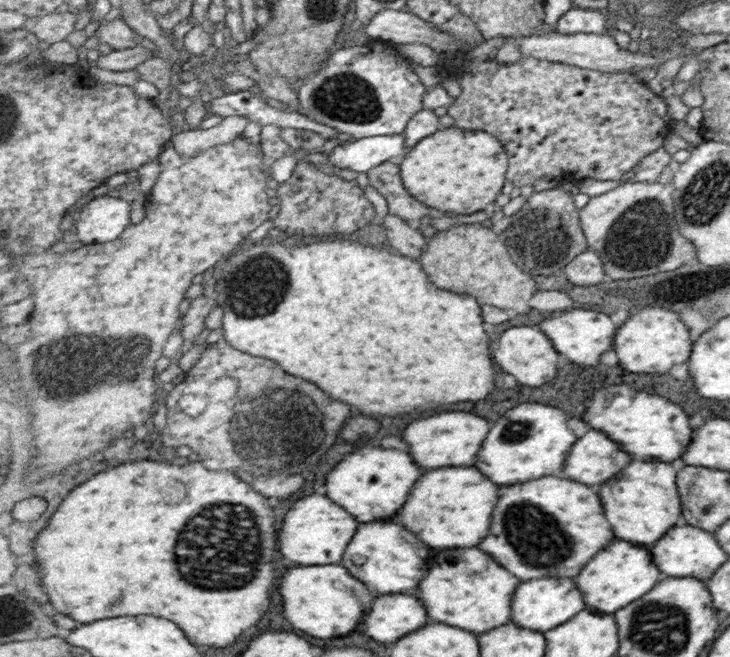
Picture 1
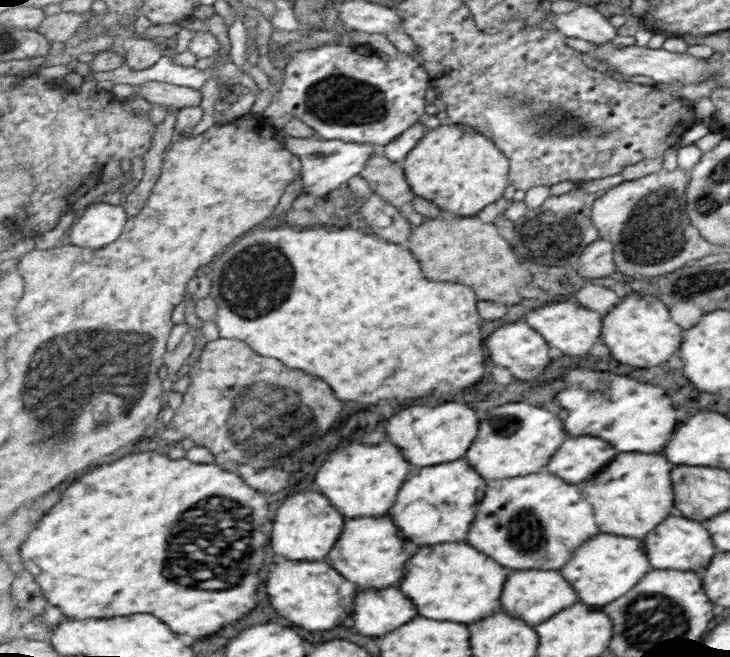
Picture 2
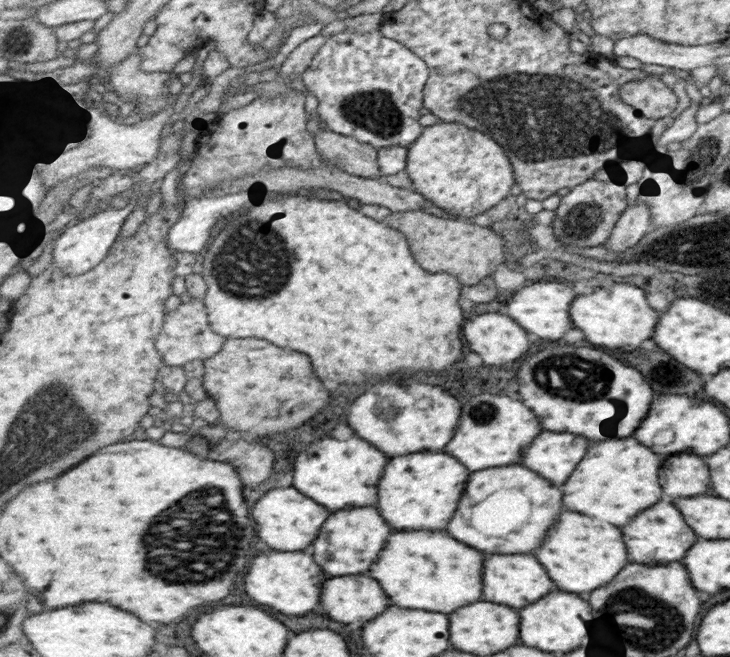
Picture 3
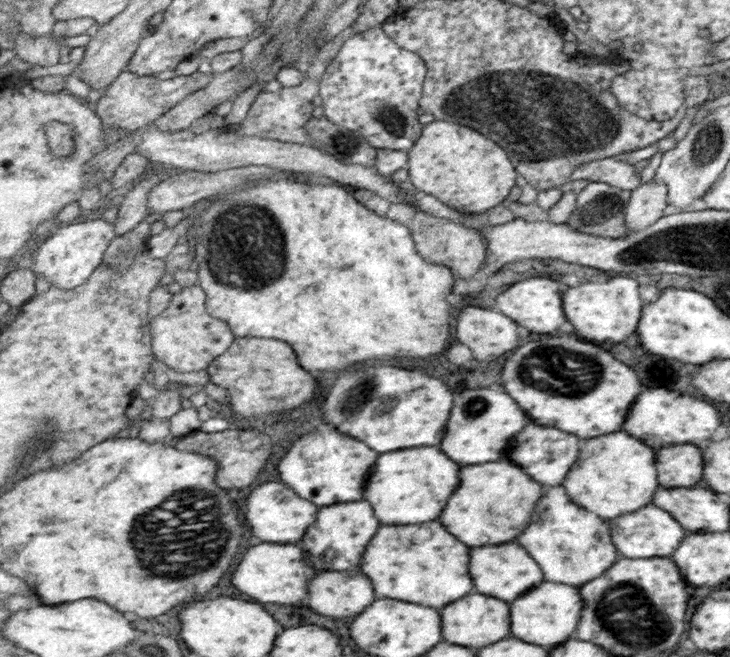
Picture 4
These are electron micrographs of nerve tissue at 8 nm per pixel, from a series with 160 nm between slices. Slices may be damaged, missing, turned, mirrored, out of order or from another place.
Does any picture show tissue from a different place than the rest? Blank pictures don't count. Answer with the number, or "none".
none

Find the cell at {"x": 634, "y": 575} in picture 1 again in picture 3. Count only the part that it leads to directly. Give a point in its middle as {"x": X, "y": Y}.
{"x": 583, "y": 554}

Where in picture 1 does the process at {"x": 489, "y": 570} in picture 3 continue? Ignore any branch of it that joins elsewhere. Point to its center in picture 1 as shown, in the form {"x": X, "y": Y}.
{"x": 541, "y": 604}

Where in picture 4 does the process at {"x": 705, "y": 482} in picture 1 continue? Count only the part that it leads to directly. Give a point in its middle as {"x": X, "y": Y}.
{"x": 681, "y": 466}

